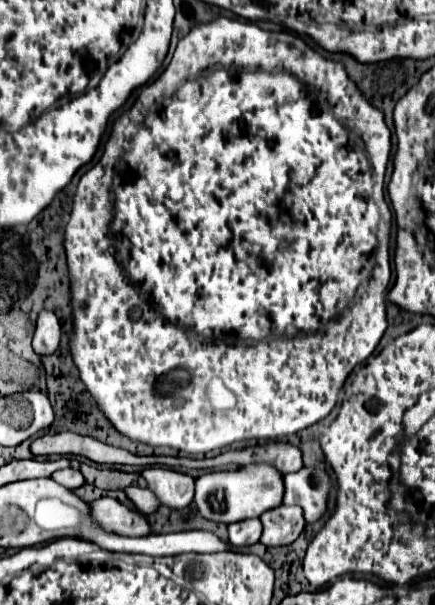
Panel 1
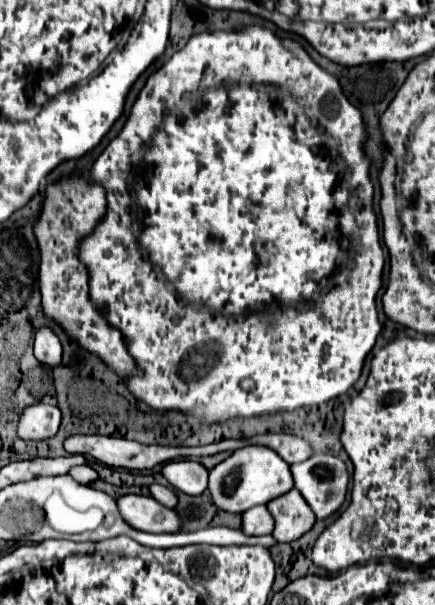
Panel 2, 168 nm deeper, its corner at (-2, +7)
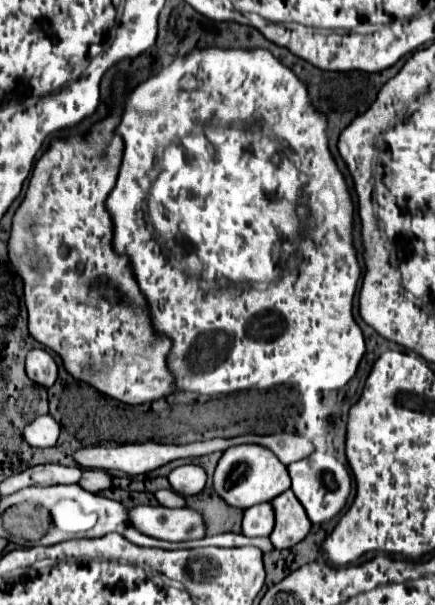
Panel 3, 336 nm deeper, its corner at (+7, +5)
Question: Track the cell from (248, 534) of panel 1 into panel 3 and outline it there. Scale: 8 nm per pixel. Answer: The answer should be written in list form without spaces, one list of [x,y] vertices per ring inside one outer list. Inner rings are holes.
[[[271,502],[261,506],[251,506],[243,516],[243,534],[245,536],[269,536],[275,526],[275,512]]]

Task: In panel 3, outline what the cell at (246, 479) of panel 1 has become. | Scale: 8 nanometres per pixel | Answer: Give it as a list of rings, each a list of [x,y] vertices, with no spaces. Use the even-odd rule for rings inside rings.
[[[241,444],[223,452],[213,476],[213,486],[217,488],[217,494],[221,494],[225,502],[229,502],[229,506],[245,510],[261,502],[271,502],[273,498],[289,490],[291,478],[287,474],[287,466],[281,464],[269,448],[259,444]]]

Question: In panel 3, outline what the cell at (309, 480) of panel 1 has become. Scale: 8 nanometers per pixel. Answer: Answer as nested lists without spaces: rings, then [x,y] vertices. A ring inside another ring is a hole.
[[[313,452],[309,458],[289,464],[287,470],[289,470],[291,482],[293,482],[291,490],[297,496],[297,500],[303,504],[303,508],[313,524],[323,524],[323,522],[331,520],[347,504],[347,498],[351,494],[351,476],[349,476],[347,468],[335,456]]]

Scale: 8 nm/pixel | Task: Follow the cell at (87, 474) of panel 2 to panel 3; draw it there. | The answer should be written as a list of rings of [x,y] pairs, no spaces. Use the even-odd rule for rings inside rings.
[[[85,470],[79,486],[97,494],[97,492],[103,492],[103,490],[111,488],[111,480],[113,480],[111,474],[107,474],[105,470]]]

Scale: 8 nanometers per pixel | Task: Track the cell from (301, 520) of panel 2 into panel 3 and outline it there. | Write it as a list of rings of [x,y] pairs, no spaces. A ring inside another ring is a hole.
[[[291,490],[277,496],[271,504],[275,508],[275,530],[269,538],[277,550],[293,548],[309,534],[311,522]]]

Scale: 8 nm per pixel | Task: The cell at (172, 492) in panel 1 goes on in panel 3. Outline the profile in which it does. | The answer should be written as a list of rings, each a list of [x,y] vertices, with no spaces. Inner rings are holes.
[[[185,464],[185,466],[175,468],[169,474],[169,482],[171,482],[171,488],[177,494],[181,494],[181,496],[193,496],[193,494],[197,494],[197,492],[201,492],[205,488],[207,474],[205,474],[205,470],[201,466]]]

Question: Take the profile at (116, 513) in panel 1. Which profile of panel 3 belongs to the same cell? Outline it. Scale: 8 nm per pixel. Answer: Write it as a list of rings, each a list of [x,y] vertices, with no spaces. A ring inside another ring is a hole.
[[[135,506],[129,510],[131,522],[147,536],[183,542],[205,536],[203,516],[191,508],[163,508],[163,506]]]

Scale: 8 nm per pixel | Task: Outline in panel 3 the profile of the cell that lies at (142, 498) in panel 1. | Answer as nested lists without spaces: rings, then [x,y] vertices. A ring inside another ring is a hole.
[[[159,490],[159,492],[155,494],[155,498],[159,500],[161,506],[167,506],[167,508],[183,508],[183,506],[187,504],[185,498],[183,498],[181,494],[173,492],[173,490]]]

